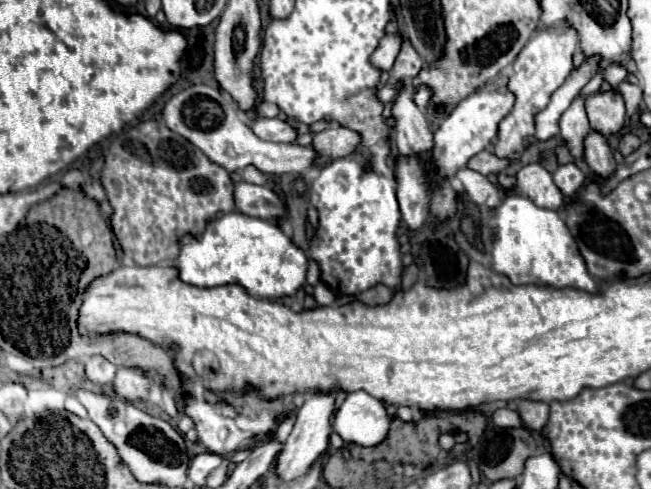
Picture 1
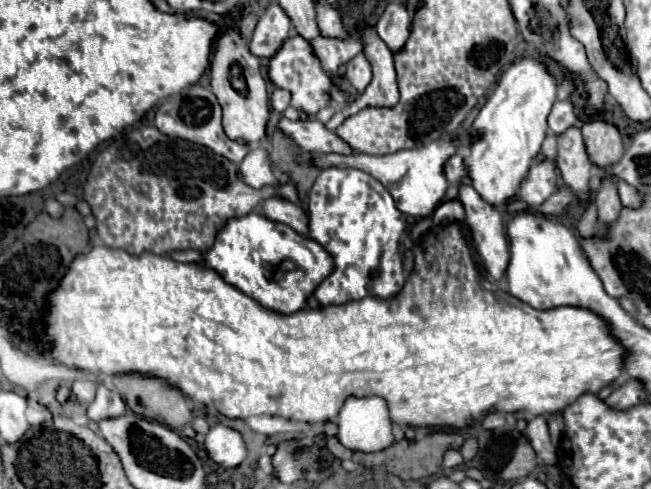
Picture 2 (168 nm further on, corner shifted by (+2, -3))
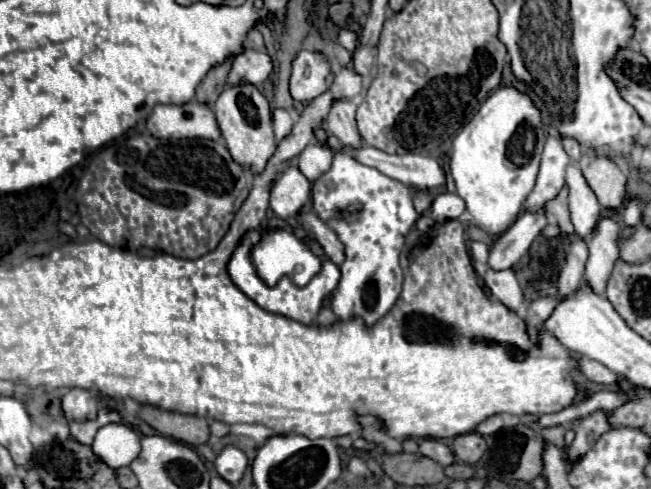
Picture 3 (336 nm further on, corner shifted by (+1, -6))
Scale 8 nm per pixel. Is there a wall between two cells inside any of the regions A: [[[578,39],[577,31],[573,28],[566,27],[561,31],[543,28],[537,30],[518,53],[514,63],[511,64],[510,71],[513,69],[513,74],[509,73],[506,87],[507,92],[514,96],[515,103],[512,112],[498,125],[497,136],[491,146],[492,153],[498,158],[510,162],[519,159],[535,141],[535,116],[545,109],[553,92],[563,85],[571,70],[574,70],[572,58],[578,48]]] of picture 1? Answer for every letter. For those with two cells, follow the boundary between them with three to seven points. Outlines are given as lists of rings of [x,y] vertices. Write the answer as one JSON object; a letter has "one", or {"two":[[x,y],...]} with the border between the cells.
{"A":"one"}

